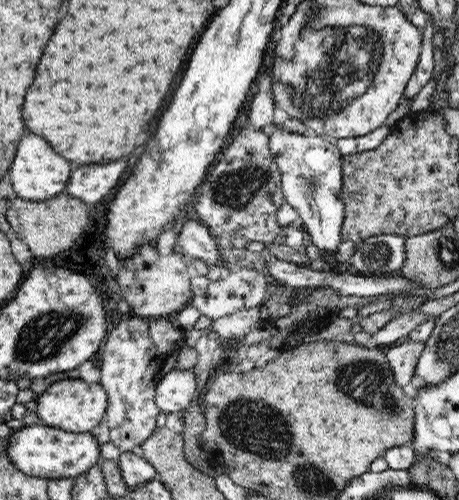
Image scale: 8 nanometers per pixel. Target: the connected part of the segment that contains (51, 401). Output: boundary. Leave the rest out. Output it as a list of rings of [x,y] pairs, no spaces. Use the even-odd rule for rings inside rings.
[[[67,378],[53,382],[41,395],[35,397],[37,415],[44,426],[55,427],[71,433],[91,432],[105,415],[107,393],[100,382],[87,383],[81,379]]]

